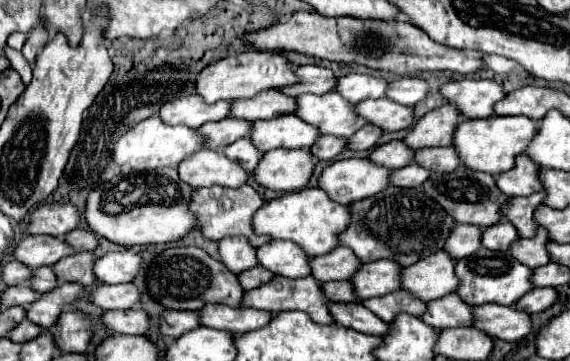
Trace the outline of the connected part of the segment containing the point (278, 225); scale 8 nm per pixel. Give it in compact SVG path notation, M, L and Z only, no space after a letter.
M303 188L265 202L253 216L253 230L257 230L255 234L297 242L307 256L321 256L339 246L337 234L343 232L349 222L349 206L333 202L321 188Z

